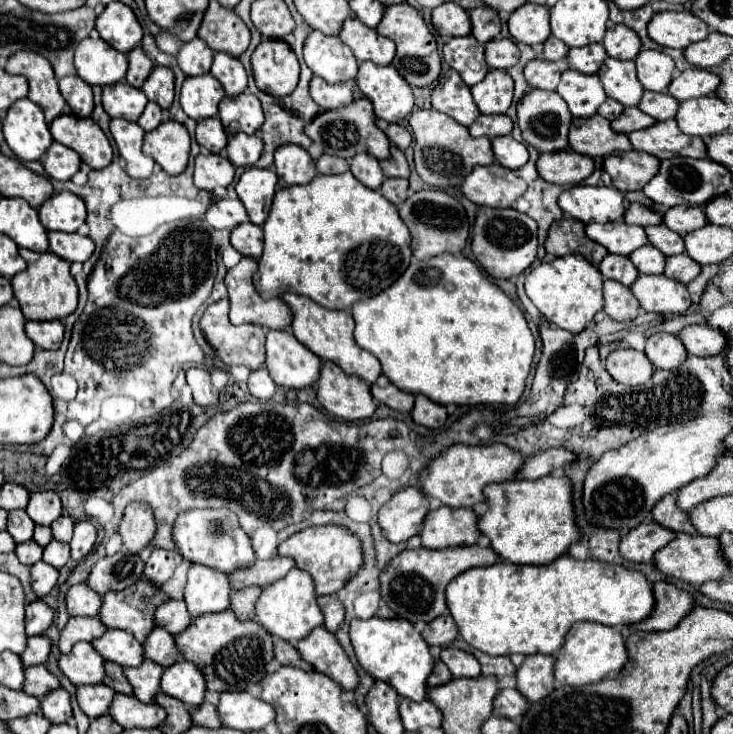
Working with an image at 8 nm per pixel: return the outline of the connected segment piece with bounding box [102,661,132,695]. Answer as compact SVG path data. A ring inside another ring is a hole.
M106 661L104 667L106 667L106 675L104 675L104 681L102 683L108 685L110 689L116 689L116 693L132 695L132 687L128 685L128 681L124 681L122 667L116 665L116 663L110 663L110 661Z

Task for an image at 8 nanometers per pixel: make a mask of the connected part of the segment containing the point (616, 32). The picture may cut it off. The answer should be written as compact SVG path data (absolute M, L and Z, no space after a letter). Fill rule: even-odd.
M616 25L606 31L604 47L614 59L634 59L640 51L640 39L626 25Z

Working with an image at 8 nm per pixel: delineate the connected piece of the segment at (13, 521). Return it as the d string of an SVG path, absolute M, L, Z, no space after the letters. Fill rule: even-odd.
M16 509L16 511L8 511L8 533L12 535L12 539L16 543L24 543L28 539L32 539L34 533L34 521L28 517L26 511Z

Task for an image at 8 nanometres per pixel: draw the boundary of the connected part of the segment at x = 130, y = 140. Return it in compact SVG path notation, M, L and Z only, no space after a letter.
M112 119L110 133L118 145L120 157L126 163L126 173L134 179L146 179L152 175L154 159L144 155L142 141L144 141L144 129L140 129L138 123L130 123L126 119Z

